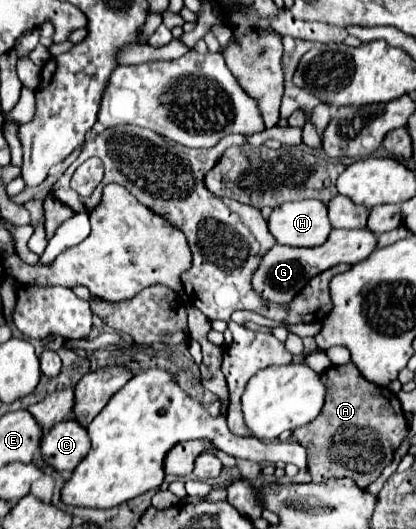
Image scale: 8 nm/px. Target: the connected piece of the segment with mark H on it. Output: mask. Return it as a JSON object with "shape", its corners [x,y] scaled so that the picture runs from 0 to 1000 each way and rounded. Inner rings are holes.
{"shape":[[[762,376],[680,384],[647,410],[647,437],[671,463],[762,467],[786,456],[796,433],[786,388]]]}

